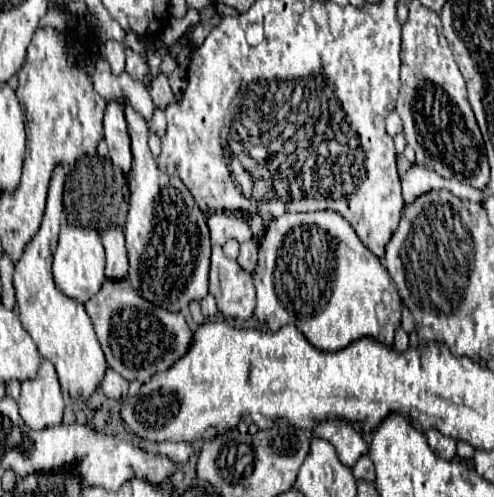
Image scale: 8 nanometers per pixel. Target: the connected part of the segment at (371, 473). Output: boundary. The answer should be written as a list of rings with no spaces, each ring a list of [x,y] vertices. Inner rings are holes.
[[[363,455],[361,459],[357,459],[357,463],[351,469],[353,469],[355,479],[367,479],[367,481],[375,479],[375,467],[373,467],[369,455]]]

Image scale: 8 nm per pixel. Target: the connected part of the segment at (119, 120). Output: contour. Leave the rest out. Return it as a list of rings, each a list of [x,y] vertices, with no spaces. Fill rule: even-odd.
[[[107,101],[105,105],[103,133],[113,165],[119,167],[123,173],[127,173],[131,169],[131,141],[129,141],[123,109],[115,101]]]

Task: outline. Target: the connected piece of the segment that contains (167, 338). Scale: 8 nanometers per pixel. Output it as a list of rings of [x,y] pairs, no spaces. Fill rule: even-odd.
[[[107,279],[99,293],[85,303],[85,311],[93,321],[107,365],[129,381],[137,379],[147,383],[155,373],[167,371],[191,347],[193,331],[187,325],[185,315],[163,311],[161,307],[147,303],[141,295],[135,295],[135,289],[127,279]]]

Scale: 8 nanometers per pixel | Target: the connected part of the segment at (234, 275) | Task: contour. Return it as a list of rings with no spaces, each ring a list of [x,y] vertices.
[[[213,245],[209,293],[215,295],[217,307],[225,317],[249,319],[255,309],[255,287],[249,273],[245,273],[237,261],[223,255],[219,245]]]

